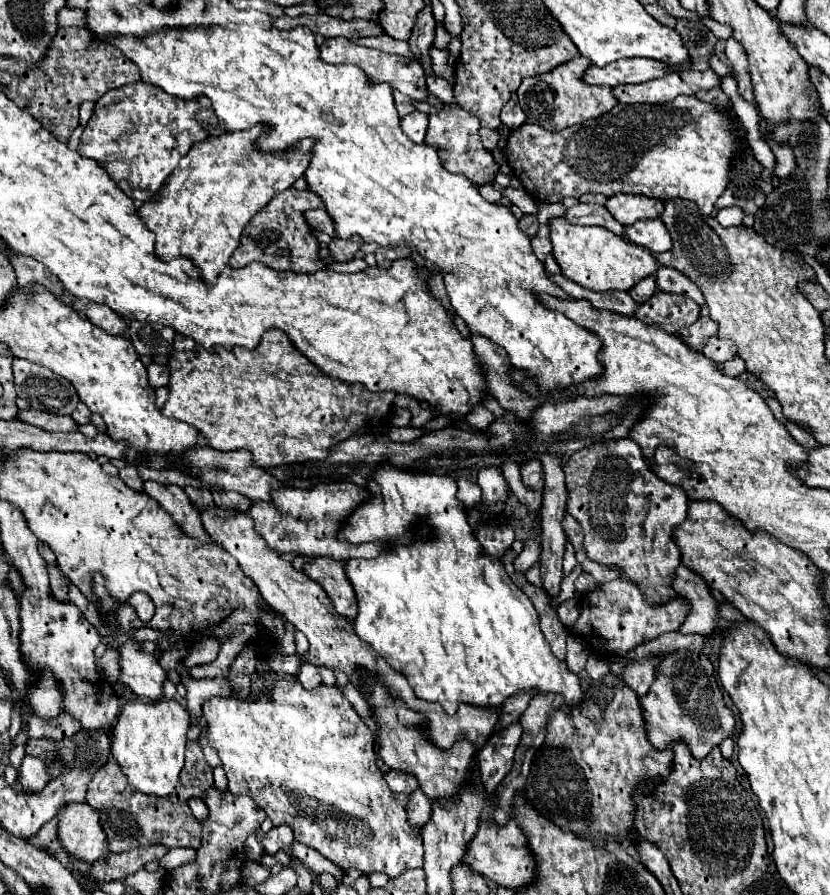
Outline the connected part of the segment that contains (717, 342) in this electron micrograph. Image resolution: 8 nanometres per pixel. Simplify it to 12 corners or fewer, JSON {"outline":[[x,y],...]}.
{"outline":[[712,336],[704,346],[710,360],[724,362],[736,356],[730,340]]}

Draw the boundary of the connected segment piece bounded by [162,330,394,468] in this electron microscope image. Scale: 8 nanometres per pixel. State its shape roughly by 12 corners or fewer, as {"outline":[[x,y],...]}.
{"outline":[[282,330],[170,358],[162,414],[262,468],[324,460],[394,394]]}

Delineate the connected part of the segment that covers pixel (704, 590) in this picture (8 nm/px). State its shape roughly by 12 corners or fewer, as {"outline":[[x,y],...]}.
{"outline":[[678,566],[672,588],[688,600],[680,634],[720,632],[708,584]]}

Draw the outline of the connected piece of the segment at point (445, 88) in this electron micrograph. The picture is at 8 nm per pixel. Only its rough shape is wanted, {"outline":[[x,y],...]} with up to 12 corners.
{"outline":[[426,76],[430,94],[456,104],[452,86],[440,76]]}

